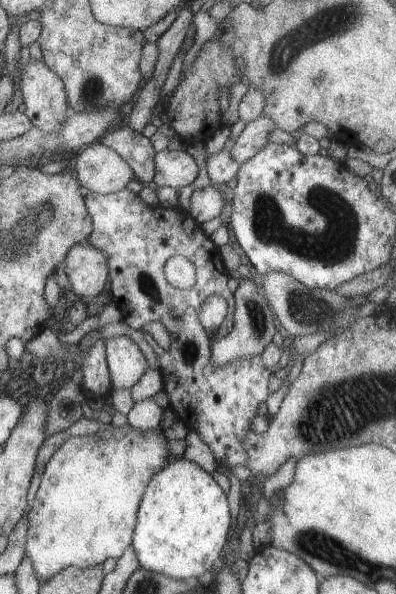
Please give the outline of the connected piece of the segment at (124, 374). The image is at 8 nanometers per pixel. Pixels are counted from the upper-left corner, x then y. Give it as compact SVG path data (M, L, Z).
M129 337L105 339L105 357L112 389L130 389L147 369L147 361Z

